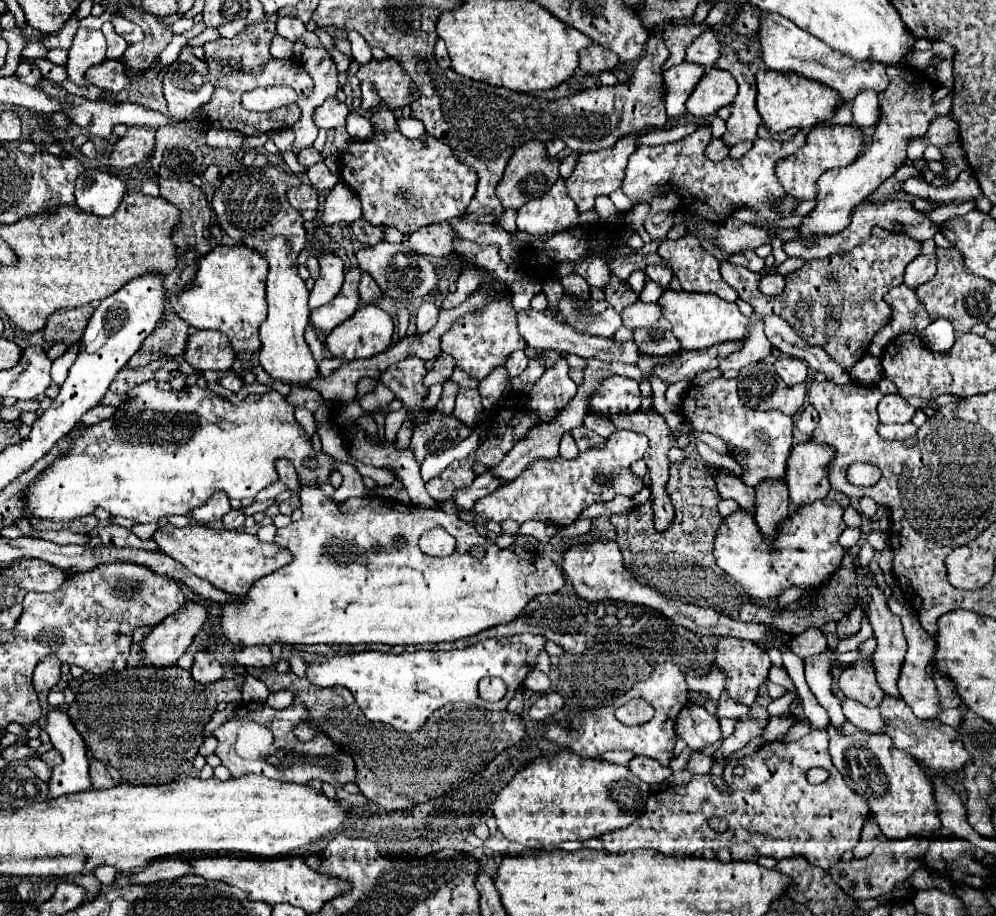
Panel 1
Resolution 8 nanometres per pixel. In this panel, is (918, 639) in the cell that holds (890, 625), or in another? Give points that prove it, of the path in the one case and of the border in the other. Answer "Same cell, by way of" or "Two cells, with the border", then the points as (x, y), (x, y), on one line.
Two cells, with the border (888, 601), (890, 610), (896, 616), (900, 617), (903, 626), (903, 633), (905, 634), (907, 640), (907, 652), (897, 683), (900, 697)

